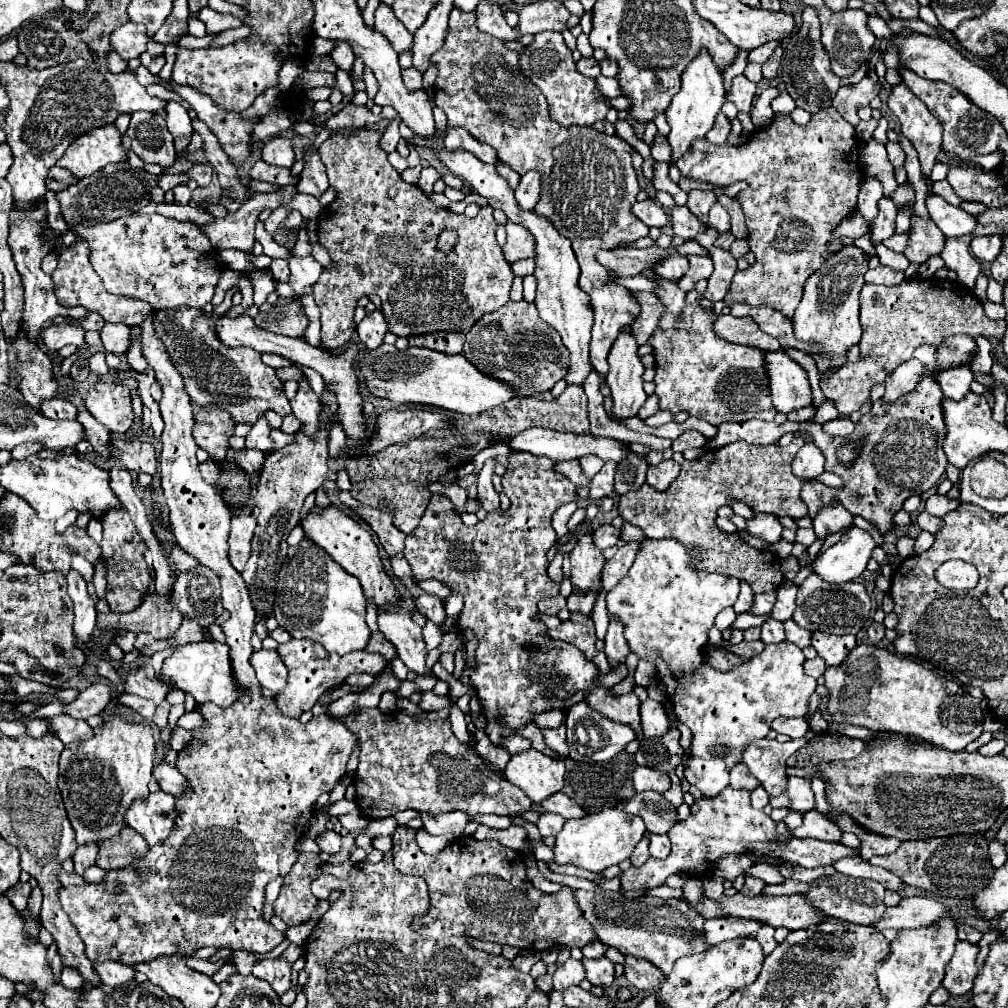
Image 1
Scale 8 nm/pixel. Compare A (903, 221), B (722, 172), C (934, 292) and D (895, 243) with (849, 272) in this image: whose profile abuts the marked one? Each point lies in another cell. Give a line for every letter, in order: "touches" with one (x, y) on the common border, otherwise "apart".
A: apart
B: touches (810, 276)
C: touches (858, 314)
D: apart

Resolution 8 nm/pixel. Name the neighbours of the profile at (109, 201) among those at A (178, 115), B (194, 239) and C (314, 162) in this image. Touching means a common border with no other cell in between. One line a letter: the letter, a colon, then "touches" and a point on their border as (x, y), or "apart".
A: apart
B: touches (103, 222)
C: apart

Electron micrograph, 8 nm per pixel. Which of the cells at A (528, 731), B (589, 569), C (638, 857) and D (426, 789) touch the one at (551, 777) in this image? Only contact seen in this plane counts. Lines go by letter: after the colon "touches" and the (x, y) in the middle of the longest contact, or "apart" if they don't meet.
A: touches (544, 753)
B: apart
C: apart
D: touches (525, 793)

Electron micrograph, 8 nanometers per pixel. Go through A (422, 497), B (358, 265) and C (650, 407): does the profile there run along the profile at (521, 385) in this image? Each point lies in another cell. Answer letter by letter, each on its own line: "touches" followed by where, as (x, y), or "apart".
A: touches (536, 394)
B: touches (486, 314)
C: apart

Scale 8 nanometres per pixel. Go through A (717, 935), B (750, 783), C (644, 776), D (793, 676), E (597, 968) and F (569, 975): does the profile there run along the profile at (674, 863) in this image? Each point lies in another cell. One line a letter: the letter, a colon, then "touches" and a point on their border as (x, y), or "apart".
A: apart
B: touches (739, 789)
C: apart
D: touches (717, 795)
E: apart
F: apart

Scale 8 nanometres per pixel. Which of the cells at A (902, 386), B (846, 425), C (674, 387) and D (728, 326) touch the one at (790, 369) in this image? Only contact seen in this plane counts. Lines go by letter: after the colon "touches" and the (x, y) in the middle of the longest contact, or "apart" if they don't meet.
A: apart
B: apart
C: touches (768, 382)
D: touches (772, 349)

